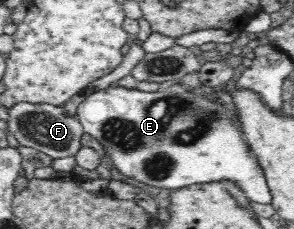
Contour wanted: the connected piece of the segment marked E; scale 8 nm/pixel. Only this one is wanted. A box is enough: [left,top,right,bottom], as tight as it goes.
[76,85,272,203]

